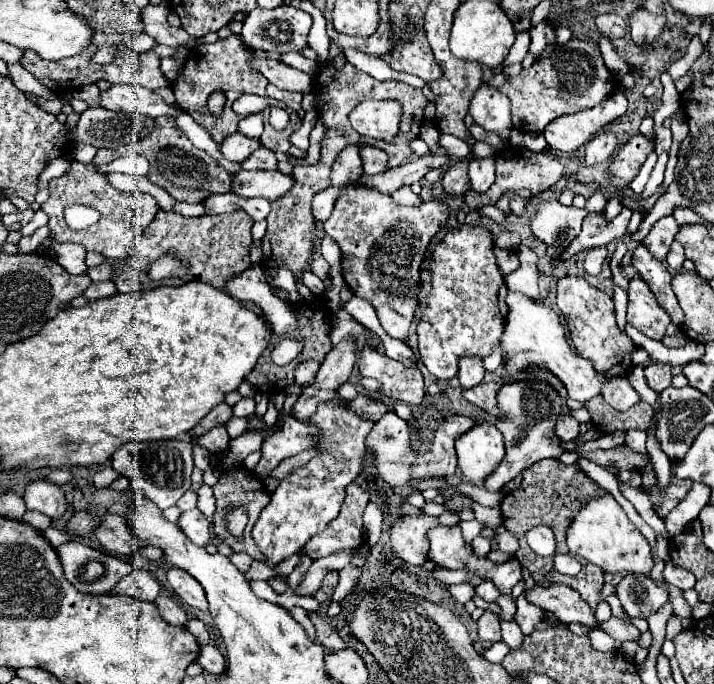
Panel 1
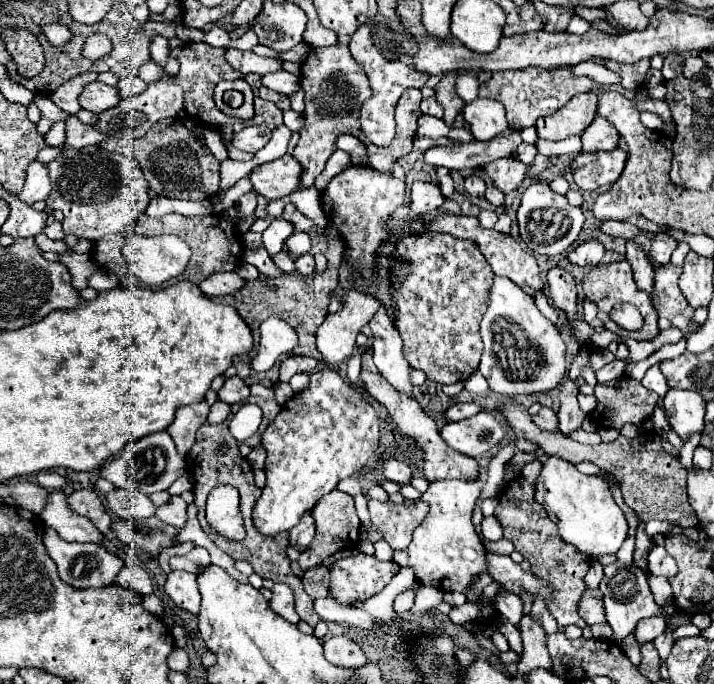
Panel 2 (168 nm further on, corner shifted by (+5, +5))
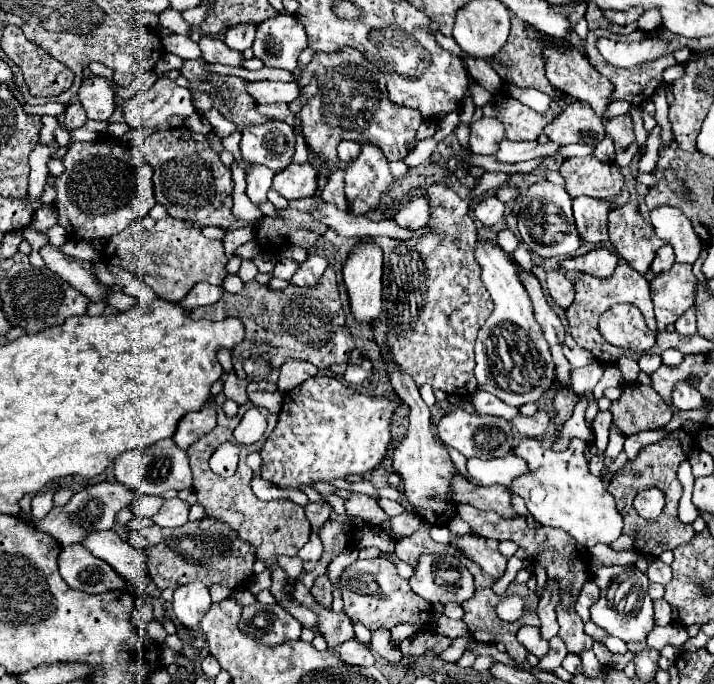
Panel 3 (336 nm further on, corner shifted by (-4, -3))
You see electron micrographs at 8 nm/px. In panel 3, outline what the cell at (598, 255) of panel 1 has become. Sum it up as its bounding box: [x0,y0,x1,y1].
[561,248,619,278]

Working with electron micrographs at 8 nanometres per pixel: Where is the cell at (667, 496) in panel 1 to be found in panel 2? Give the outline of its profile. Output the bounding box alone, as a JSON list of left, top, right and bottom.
[504,404,698,528]

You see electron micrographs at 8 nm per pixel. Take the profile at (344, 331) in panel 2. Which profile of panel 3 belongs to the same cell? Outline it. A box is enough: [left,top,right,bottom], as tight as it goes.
[343,240,383,324]

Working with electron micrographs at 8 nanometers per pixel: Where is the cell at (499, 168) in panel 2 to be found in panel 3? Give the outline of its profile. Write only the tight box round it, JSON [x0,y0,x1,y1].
[495,186,519,202]

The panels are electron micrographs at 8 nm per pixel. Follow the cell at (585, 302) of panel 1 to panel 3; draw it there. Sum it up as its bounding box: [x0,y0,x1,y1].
[547,270,575,308]

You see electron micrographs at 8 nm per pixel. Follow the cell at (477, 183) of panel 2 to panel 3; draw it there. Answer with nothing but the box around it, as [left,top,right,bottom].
[475,196,505,226]

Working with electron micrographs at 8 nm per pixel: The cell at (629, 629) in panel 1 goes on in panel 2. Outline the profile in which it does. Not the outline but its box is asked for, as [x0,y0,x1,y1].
[578,588,606,626]

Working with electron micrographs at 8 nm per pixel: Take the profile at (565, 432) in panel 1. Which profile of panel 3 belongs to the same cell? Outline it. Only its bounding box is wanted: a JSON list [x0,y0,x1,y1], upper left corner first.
[513,410,549,438]

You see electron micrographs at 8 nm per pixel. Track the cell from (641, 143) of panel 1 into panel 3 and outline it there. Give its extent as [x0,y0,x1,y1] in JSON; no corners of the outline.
[561,156,623,198]

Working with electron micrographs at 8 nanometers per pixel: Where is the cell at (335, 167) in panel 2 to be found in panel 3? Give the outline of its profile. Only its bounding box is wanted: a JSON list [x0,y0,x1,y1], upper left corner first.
[321,164,347,210]

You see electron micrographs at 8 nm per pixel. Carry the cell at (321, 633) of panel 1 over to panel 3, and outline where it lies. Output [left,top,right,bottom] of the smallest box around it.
[187,412,311,602]

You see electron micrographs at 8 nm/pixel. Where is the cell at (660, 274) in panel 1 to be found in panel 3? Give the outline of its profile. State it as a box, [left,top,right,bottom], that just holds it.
[609,204,665,274]

